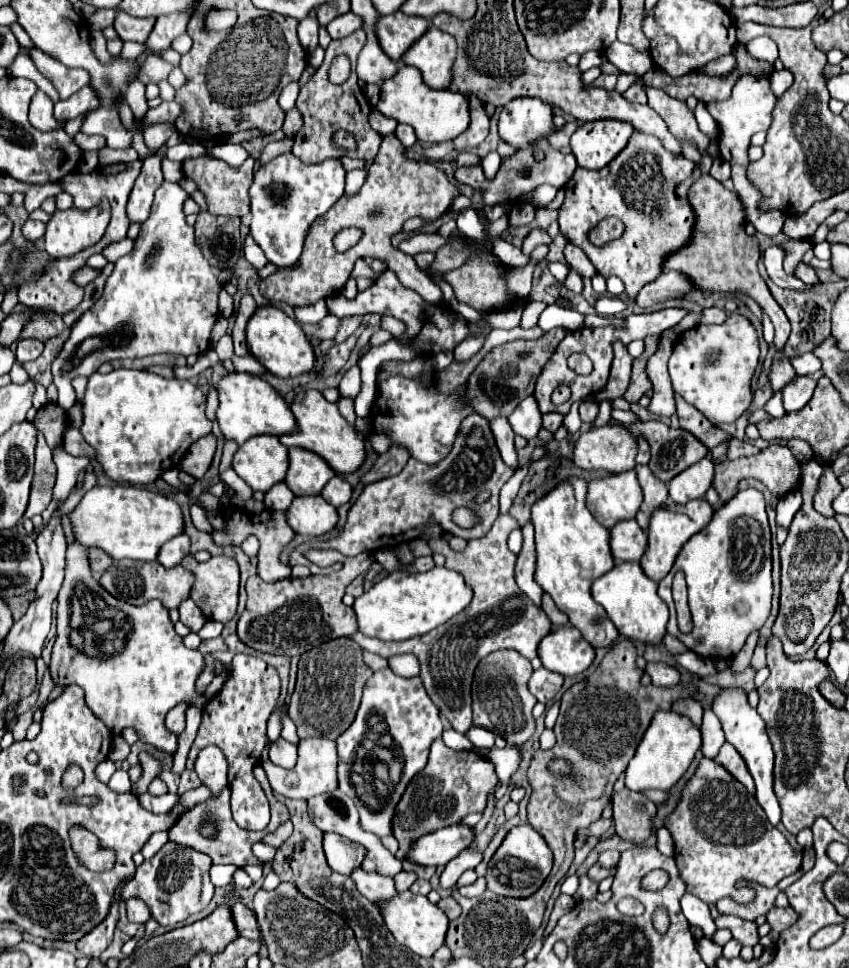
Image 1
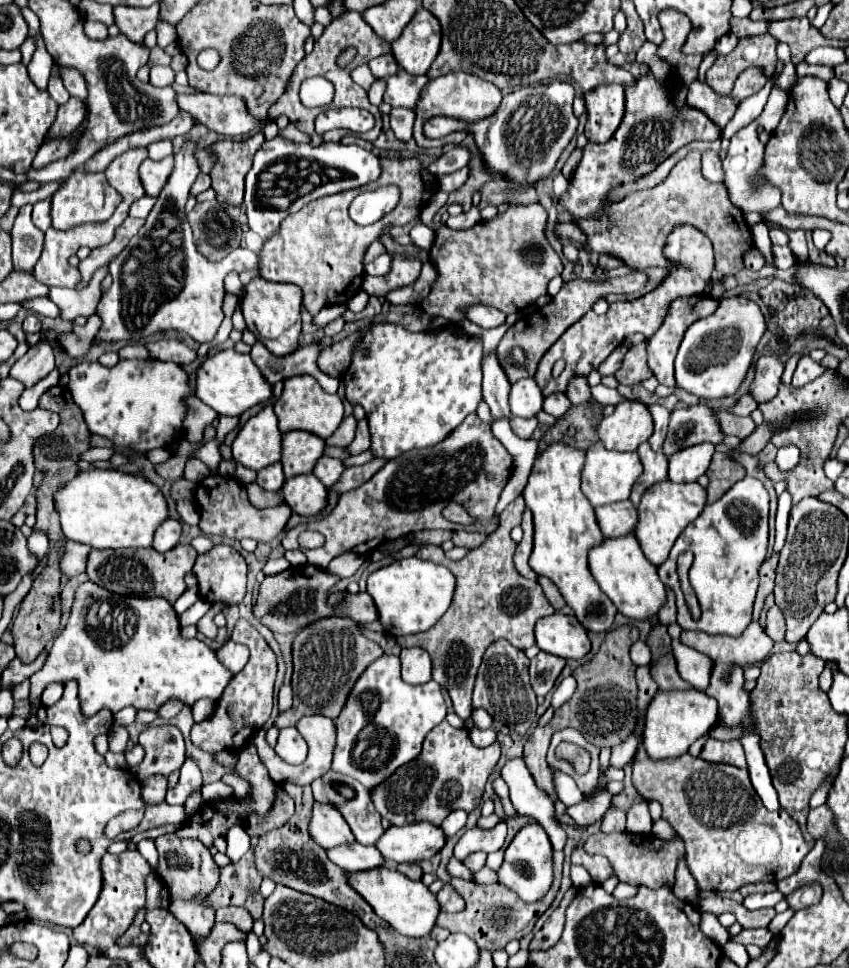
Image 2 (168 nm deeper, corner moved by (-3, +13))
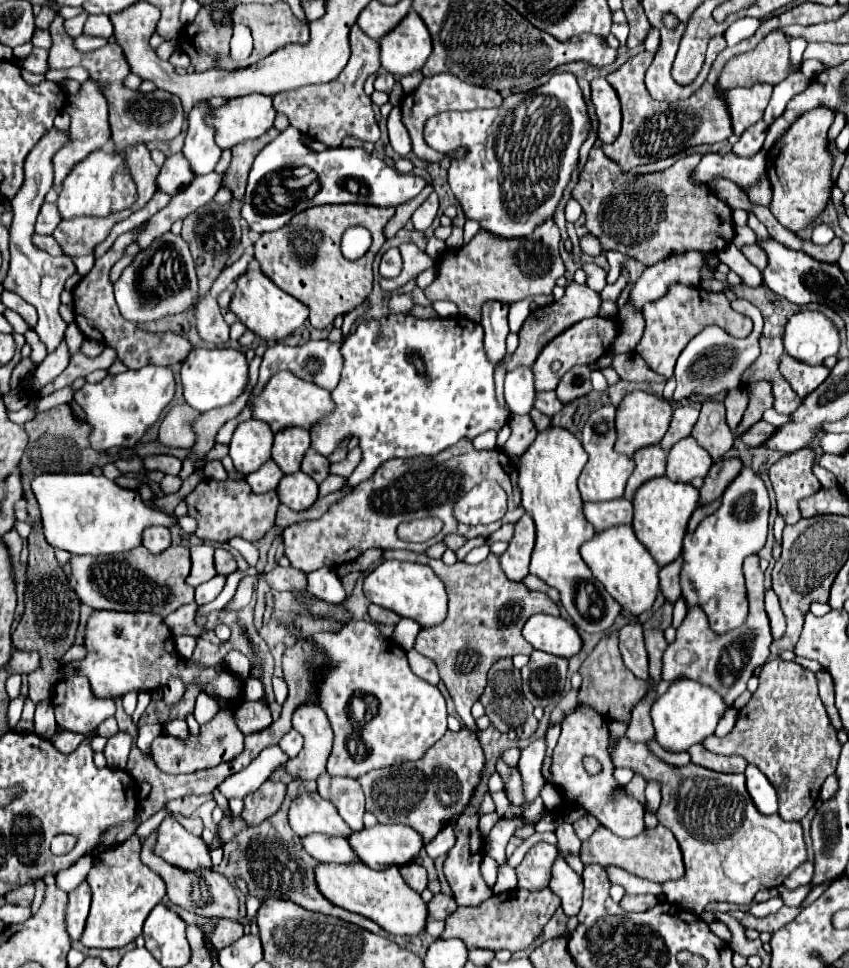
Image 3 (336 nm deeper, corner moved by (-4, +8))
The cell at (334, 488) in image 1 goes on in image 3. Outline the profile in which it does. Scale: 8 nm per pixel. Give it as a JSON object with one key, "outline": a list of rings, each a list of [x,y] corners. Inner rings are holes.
{"outline":[[[309,450],[305,454],[305,460],[301,464],[301,470],[305,474],[309,474],[317,484],[321,484],[329,476],[329,460],[325,456],[317,454],[315,450]]]}

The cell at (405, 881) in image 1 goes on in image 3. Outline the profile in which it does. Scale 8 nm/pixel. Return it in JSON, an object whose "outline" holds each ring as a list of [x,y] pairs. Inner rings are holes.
{"outline":[[[405,864],[399,868],[401,870],[401,876],[405,878],[405,882],[415,890],[415,892],[423,892],[427,888],[427,872],[423,866],[419,864]]]}

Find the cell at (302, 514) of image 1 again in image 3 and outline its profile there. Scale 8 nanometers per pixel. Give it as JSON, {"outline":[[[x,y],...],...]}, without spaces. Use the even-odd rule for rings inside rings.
{"outline":[[[305,472],[283,476],[277,486],[279,502],[289,506],[291,510],[307,510],[317,500],[317,482],[309,478]]]}

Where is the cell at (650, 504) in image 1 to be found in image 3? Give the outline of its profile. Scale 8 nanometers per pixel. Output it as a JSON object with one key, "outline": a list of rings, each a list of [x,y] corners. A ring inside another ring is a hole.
{"outline":[[[647,446],[635,452],[635,472],[627,482],[625,488],[625,498],[633,502],[635,492],[649,480],[665,476],[665,464],[667,464],[667,454],[661,450],[661,446]]]}

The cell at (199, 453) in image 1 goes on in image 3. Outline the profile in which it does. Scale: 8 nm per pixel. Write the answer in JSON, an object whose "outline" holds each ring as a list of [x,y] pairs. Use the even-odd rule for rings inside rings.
{"outline":[[[167,474],[167,476],[161,480],[161,488],[163,488],[165,494],[169,494],[169,492],[177,492],[177,490],[181,488],[181,484],[183,484],[181,476],[169,476],[169,474]]]}

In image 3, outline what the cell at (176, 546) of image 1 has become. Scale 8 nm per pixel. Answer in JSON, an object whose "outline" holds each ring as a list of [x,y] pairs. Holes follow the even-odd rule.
{"outline":[[[151,526],[143,532],[143,546],[153,554],[161,554],[171,546],[171,532],[165,526]]]}

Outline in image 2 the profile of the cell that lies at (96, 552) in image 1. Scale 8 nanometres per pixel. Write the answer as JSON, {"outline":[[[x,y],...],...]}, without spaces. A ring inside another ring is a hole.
{"outline":[[[66,541],[64,547],[64,557],[60,561],[60,569],[64,575],[74,577],[84,571],[84,559],[90,553],[90,545],[76,545],[74,541]]]}

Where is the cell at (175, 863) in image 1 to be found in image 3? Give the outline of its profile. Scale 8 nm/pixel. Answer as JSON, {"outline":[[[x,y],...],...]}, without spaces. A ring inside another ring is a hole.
{"outline":[[[171,816],[159,826],[159,840],[155,844],[155,854],[161,856],[171,866],[181,866],[181,870],[211,868],[209,848],[203,838],[189,834]]]}

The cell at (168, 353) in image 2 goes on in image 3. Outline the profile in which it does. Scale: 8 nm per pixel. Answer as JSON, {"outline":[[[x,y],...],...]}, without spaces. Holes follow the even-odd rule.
{"outline":[[[133,228],[127,234],[121,234],[115,244],[99,258],[95,258],[95,264],[91,268],[91,272],[87,276],[81,278],[81,282],[75,286],[73,290],[73,298],[75,298],[75,322],[79,326],[79,330],[85,334],[85,338],[89,340],[97,340],[97,342],[105,342],[107,346],[113,346],[117,350],[119,360],[127,366],[127,368],[143,368],[147,364],[157,364],[157,366],[171,366],[171,364],[181,364],[185,360],[185,354],[189,354],[189,350],[193,350],[191,342],[183,336],[177,336],[173,332],[169,334],[149,334],[139,330],[133,322],[125,320],[117,308],[117,302],[113,298],[113,284],[109,282],[109,270],[111,266],[123,256],[125,246],[129,246],[137,236],[137,228]]]}

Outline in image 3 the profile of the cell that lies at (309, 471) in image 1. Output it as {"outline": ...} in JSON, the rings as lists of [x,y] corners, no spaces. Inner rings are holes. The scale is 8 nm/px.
{"outline":[[[285,428],[275,434],[273,460],[283,474],[295,474],[301,470],[301,462],[311,446],[311,436],[305,428]]]}

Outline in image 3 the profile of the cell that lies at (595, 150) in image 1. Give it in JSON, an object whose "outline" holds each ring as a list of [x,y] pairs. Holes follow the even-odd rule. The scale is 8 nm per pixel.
{"outline":[[[595,78],[591,82],[591,98],[599,122],[599,140],[615,142],[621,130],[621,108],[617,92],[605,78]]]}

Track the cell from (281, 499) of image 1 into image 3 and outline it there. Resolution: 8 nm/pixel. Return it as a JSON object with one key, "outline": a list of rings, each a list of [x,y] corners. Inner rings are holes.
{"outline":[[[269,460],[269,462],[265,462],[257,472],[249,474],[245,480],[247,480],[249,486],[253,488],[253,492],[261,494],[261,492],[275,490],[281,478],[283,478],[283,472],[279,470],[279,466],[277,466],[273,460]]]}

